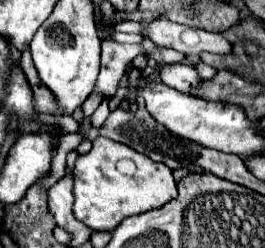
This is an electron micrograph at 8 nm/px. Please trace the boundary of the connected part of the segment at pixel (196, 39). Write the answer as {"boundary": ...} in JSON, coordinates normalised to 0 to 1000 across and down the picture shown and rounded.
{"boundary":[[[592,77],[592,85],[555,101],[498,85],[445,89],[426,105],[426,121],[555,141],[592,181],[653,190],[653,198],[668,198],[698,222],[706,214],[766,214],[766,206],[864,214],[879,198],[842,141],[781,133],[781,125],[728,117],[728,109],[706,109],[706,101],[675,101],[675,93],[630,85],[630,77]]]}

